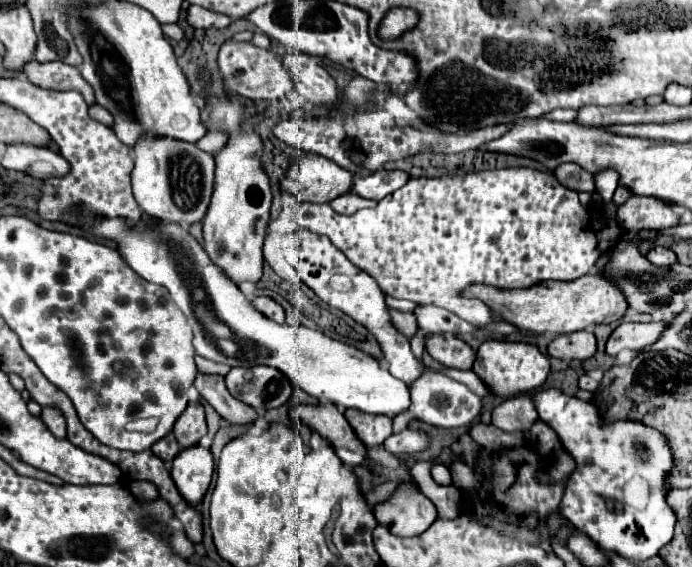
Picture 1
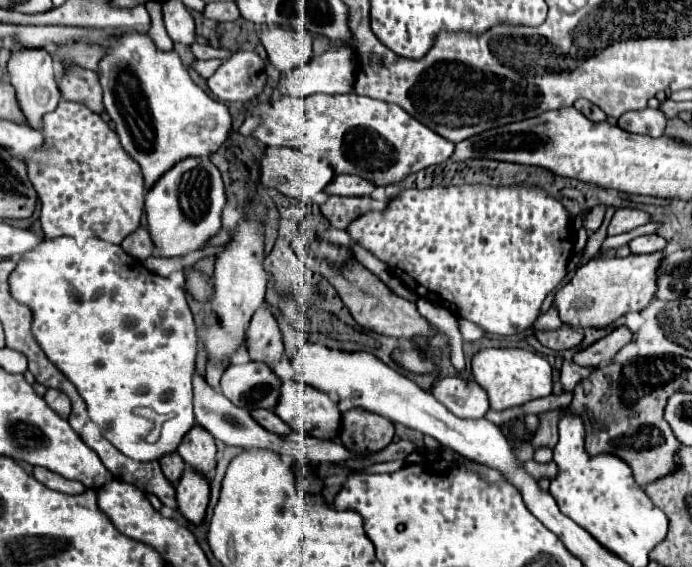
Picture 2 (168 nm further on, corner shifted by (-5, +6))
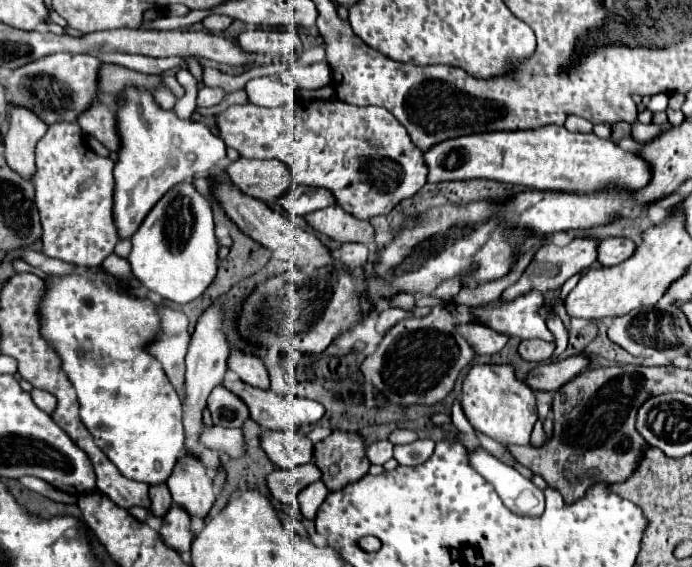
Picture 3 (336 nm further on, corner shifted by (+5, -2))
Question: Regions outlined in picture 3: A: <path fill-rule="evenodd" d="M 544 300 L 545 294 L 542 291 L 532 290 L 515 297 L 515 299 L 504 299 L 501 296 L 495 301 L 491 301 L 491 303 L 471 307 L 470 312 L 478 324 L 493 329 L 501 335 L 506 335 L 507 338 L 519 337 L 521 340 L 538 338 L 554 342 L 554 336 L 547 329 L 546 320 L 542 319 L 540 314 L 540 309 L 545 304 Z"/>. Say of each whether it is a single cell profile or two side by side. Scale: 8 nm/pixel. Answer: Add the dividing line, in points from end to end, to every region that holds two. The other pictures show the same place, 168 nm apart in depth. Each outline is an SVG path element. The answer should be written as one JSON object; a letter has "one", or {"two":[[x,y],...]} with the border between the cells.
{"A":"one"}

